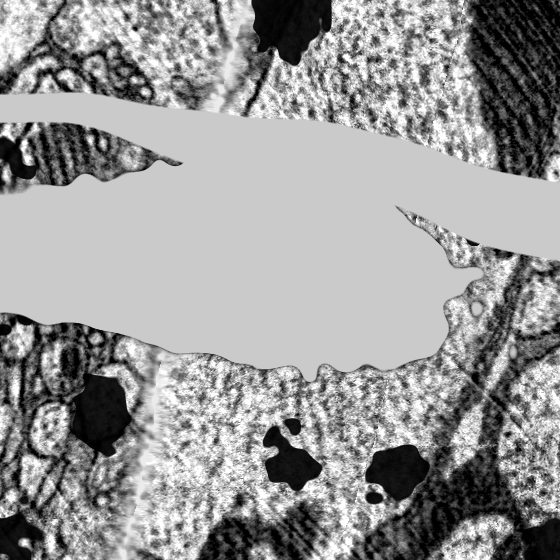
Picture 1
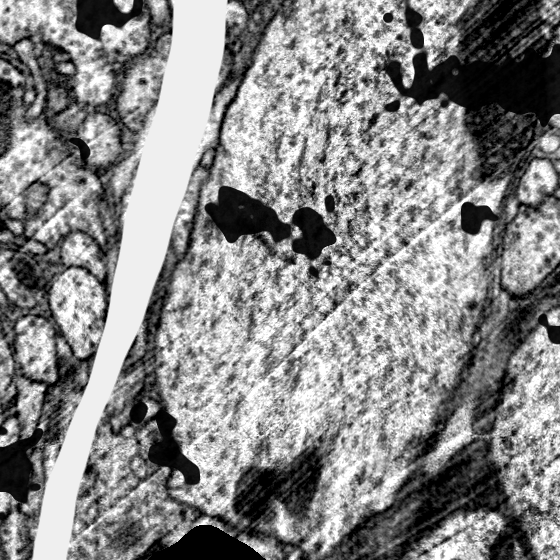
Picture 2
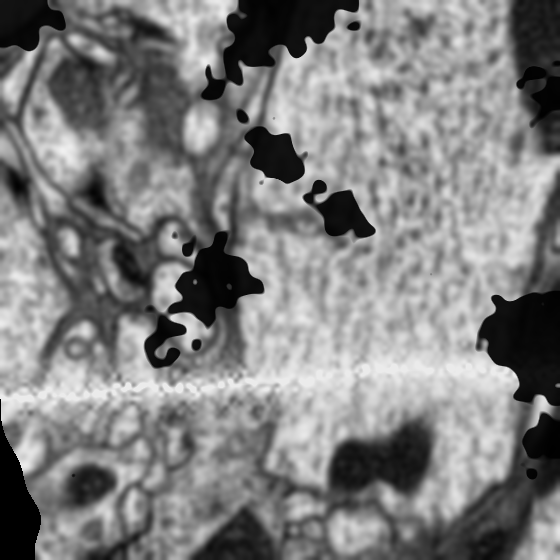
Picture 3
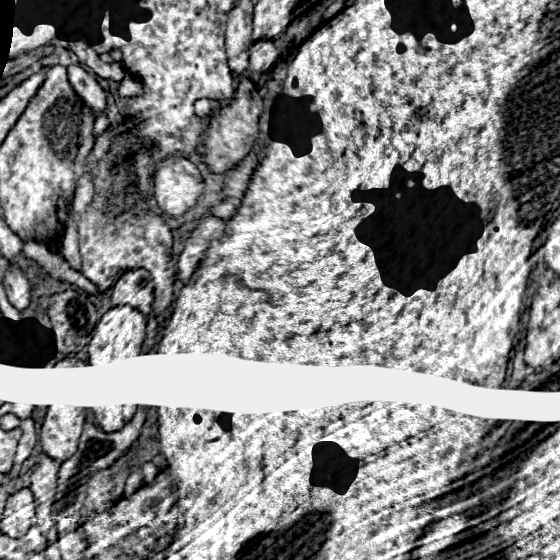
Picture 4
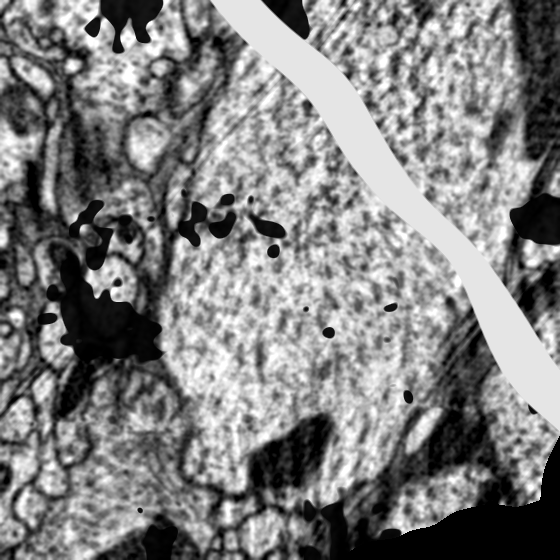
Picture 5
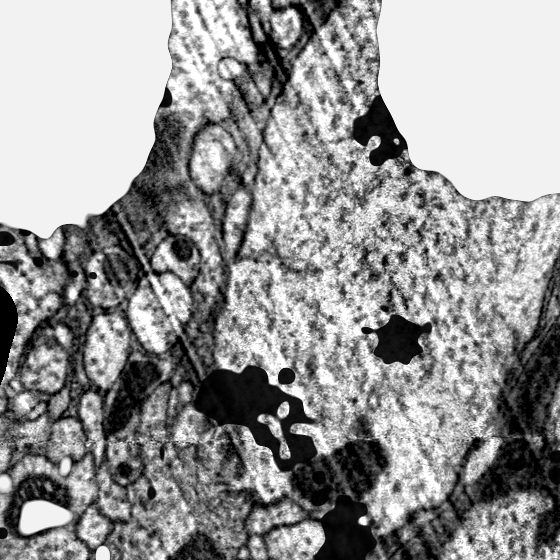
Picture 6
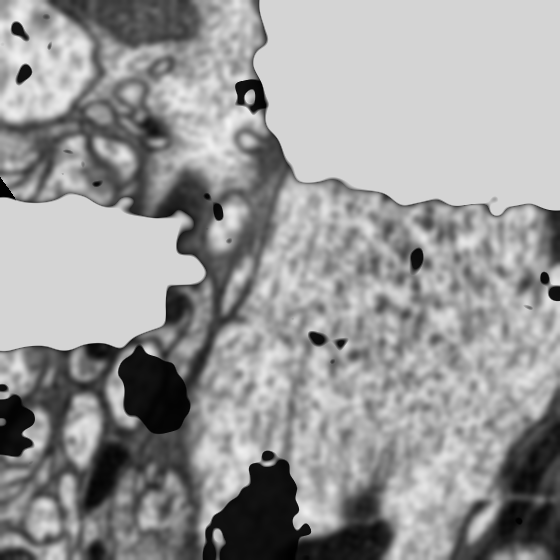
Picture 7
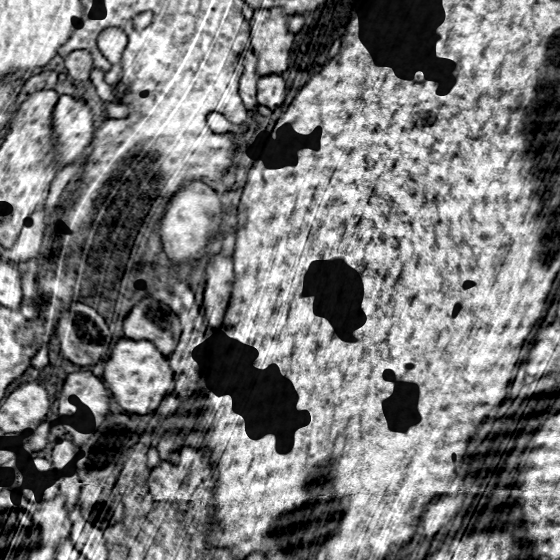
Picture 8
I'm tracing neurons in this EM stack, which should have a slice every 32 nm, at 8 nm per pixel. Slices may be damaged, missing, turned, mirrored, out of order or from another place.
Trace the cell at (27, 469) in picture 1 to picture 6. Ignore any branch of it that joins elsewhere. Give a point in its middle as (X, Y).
(91, 406)

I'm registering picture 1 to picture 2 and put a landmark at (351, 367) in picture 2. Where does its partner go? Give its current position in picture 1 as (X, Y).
(336, 437)

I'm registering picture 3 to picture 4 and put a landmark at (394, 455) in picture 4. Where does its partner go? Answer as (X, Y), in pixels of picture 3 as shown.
(452, 342)

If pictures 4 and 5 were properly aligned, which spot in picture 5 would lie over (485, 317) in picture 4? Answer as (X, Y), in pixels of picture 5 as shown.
(482, 233)

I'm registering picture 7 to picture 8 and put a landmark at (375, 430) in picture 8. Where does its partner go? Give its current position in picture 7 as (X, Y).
(422, 446)

